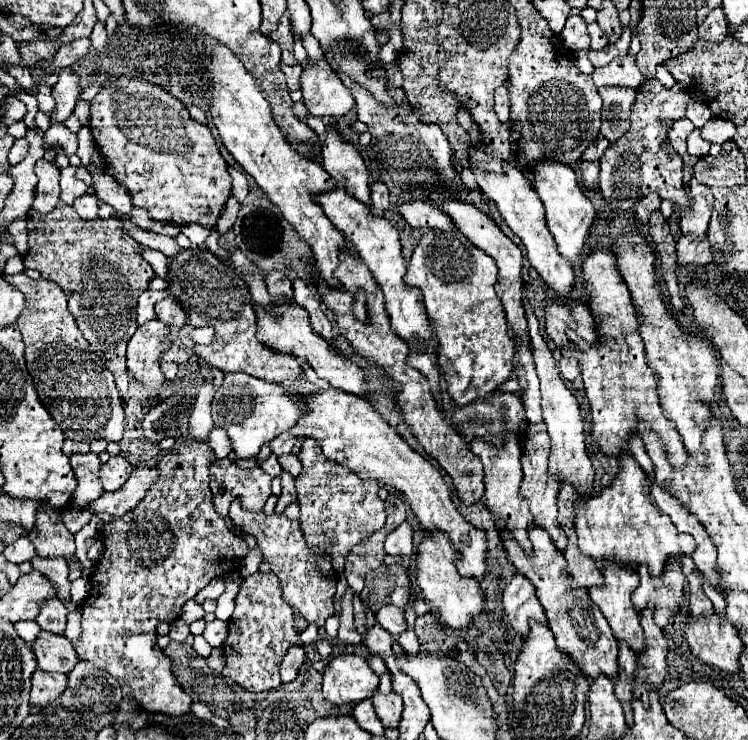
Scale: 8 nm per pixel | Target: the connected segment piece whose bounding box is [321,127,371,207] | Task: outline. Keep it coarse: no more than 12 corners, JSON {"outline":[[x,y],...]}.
{"outline":[[327,127],[325,171],[371,207],[369,169],[345,137]]}

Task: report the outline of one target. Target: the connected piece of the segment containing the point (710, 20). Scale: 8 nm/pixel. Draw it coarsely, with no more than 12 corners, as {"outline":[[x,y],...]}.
{"outline":[[713,9],[697,27],[699,39],[721,43],[727,37],[727,19]]}

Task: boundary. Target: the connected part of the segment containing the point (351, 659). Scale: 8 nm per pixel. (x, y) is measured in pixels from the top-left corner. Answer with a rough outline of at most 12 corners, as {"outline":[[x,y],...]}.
{"outline":[[357,655],[331,659],[323,697],[335,705],[359,703],[379,685]]}

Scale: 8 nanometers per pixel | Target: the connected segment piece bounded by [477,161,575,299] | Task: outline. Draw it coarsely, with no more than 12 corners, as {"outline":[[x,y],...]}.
{"outline":[[509,161],[503,173],[481,173],[495,201],[523,241],[529,263],[559,295],[575,275],[557,251],[545,207]]}

